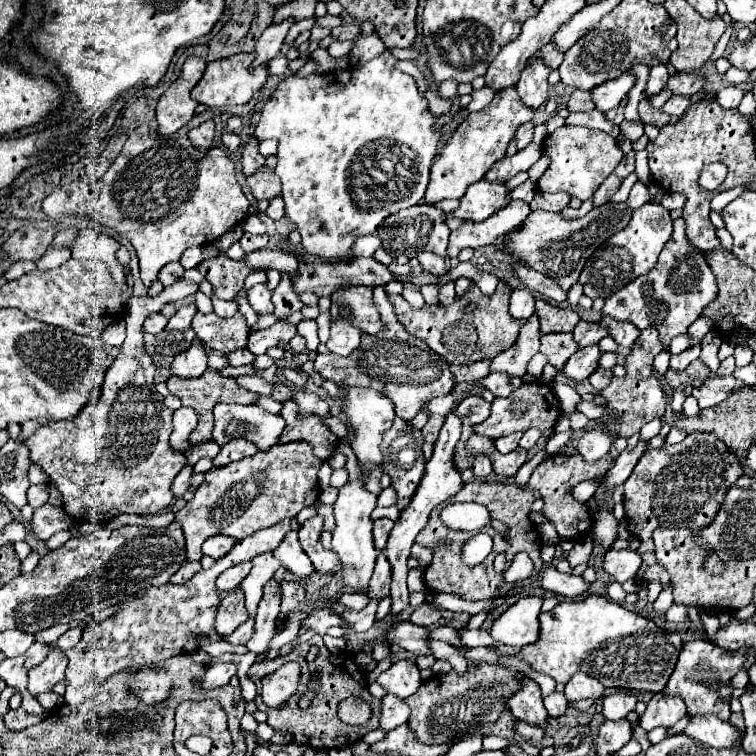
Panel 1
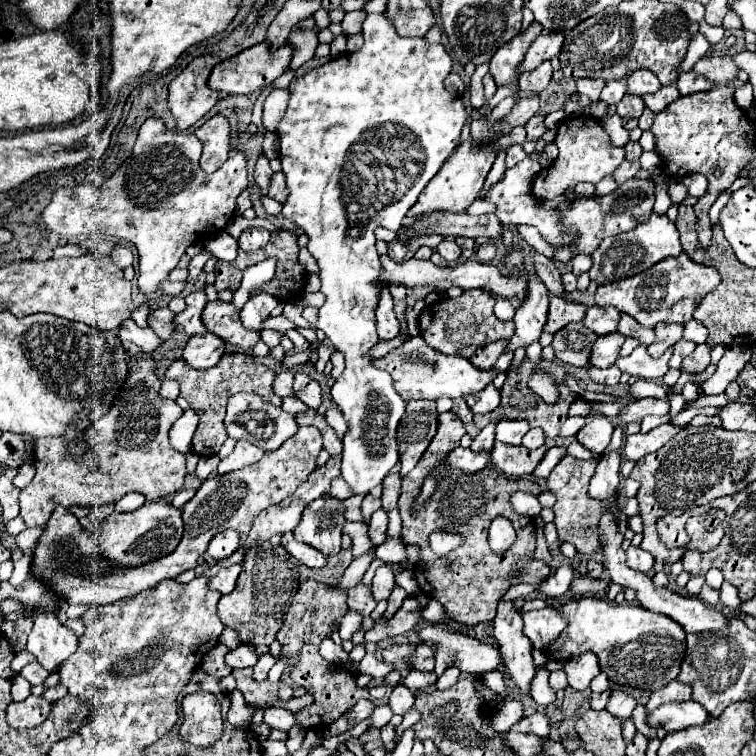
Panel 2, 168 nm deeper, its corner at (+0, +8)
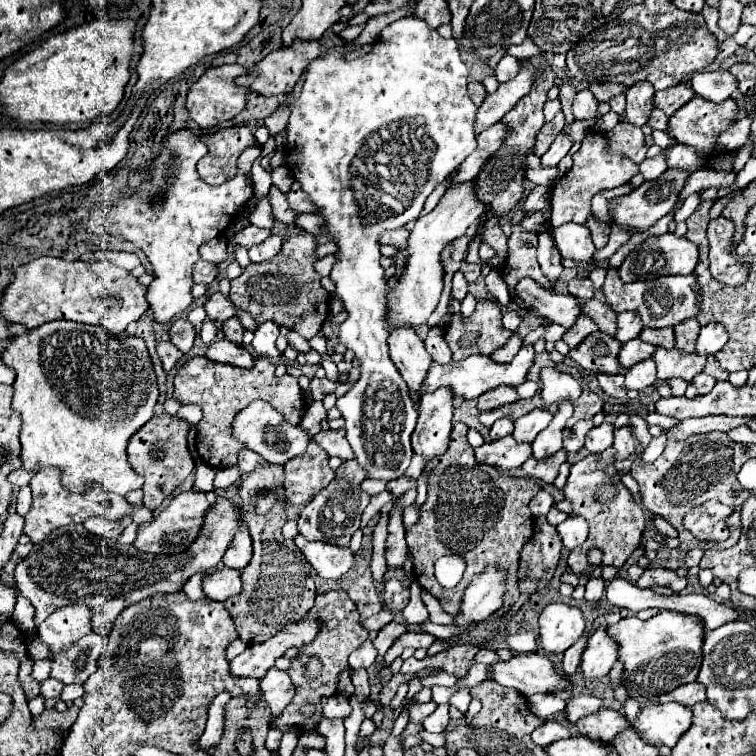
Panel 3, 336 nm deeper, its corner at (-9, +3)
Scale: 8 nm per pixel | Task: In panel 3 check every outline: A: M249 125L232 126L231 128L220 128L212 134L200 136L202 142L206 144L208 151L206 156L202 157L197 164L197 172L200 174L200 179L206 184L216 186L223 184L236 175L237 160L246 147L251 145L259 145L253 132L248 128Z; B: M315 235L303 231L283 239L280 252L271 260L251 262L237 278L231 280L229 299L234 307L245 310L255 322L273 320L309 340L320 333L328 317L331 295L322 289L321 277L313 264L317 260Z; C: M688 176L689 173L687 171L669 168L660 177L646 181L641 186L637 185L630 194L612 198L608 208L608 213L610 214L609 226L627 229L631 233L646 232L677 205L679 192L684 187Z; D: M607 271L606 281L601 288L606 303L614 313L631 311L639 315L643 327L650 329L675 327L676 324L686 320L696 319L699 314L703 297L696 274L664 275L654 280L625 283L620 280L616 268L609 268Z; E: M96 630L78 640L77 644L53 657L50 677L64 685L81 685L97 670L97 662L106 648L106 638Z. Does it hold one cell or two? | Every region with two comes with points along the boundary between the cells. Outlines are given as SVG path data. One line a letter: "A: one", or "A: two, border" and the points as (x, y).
A: one
B: one
C: one
D: one
E: one

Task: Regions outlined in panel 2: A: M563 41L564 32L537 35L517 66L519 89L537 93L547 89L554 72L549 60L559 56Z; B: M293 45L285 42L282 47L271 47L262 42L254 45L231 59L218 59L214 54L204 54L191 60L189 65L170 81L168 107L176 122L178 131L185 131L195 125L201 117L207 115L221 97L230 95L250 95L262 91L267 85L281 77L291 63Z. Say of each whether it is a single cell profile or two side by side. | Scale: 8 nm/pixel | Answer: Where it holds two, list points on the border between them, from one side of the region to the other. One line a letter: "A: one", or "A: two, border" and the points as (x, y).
A: two, border (548, 60), (541, 62), (532, 70), (525, 71), (520, 77)
B: two, border (222, 62), (211, 71), (207, 80), (207, 83), (217, 90), (221, 96)

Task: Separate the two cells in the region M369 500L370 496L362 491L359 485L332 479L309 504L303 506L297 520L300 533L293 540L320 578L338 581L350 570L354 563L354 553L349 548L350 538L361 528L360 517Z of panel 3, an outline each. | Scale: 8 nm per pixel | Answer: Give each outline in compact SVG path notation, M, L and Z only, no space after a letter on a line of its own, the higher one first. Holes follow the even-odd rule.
M332 479L326 488L314 496L309 504L303 506L298 518L298 531L308 541L319 541L338 547L350 547L350 538L360 527L360 517L370 496L362 491L359 485L347 483L344 480Z
M297 534L293 540L320 578L338 581L354 563L354 553L349 547L308 541L301 534Z

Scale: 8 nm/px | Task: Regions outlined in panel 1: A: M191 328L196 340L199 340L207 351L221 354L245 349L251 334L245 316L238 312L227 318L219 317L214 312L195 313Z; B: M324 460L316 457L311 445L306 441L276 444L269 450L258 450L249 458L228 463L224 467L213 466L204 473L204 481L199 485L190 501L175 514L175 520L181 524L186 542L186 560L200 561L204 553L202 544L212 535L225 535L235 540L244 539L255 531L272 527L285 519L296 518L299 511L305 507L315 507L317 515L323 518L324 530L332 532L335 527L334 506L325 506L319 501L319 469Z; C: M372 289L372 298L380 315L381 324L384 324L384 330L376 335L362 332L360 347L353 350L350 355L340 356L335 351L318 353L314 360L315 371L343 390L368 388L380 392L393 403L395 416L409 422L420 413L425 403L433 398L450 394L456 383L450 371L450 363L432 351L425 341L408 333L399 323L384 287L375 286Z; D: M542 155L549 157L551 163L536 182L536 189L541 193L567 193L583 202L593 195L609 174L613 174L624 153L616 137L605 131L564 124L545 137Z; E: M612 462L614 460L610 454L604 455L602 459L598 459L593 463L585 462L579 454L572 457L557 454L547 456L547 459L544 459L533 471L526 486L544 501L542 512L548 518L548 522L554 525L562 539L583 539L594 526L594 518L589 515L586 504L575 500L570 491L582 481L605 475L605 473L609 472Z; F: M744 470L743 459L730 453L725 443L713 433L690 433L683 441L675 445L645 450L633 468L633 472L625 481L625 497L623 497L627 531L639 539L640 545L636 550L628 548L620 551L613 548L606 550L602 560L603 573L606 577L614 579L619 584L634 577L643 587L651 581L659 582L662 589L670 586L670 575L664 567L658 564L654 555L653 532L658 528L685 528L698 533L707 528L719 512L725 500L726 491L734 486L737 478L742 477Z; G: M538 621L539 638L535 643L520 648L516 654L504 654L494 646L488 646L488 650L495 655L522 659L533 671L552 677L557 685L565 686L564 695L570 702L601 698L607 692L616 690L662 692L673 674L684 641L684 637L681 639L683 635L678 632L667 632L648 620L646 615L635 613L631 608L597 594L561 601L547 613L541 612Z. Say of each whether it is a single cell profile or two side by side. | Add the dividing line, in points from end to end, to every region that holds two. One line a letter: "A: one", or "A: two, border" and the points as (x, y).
A: one
B: one
C: one
D: one
E: one
F: two, border (636, 550), (640, 556), (641, 563), (634, 576)
G: two, border (564, 685), (577, 672), (584, 672), (594, 676), (608, 691)

